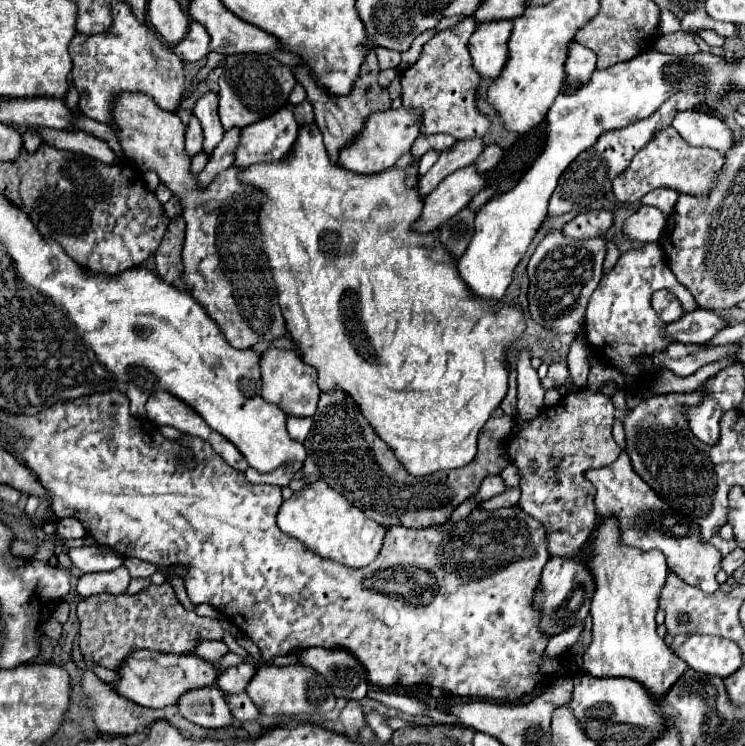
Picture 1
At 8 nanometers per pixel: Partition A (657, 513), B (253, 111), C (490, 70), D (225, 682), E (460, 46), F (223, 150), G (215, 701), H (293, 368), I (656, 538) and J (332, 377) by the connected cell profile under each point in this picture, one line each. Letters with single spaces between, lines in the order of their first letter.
A I
B
C
D
E
F
G
H
J

